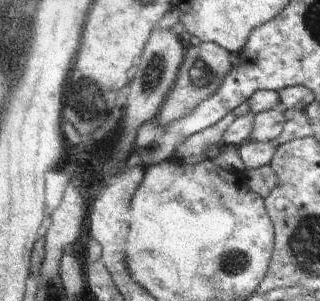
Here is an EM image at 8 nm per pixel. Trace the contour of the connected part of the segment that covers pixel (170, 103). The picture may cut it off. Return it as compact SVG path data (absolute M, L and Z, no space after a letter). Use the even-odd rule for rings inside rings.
M200 42L196 46L188 44L180 67L177 69L178 74L157 112L159 130L169 122L173 122L181 116L187 116L199 102L203 102L205 98L209 98L209 96L213 96L214 92L217 92L217 88L221 86L221 82L225 80L230 69L229 54L230 52L212 42Z

